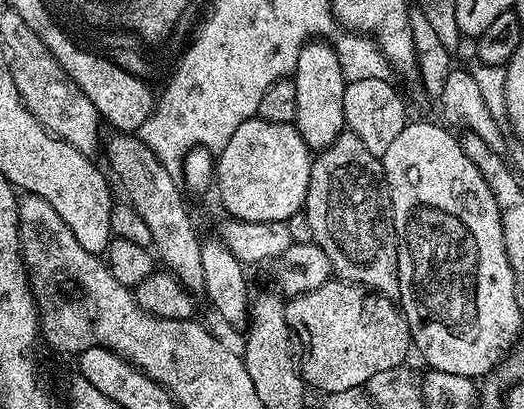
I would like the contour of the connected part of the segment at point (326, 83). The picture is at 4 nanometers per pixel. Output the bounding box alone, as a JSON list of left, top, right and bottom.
[292,40,347,152]

